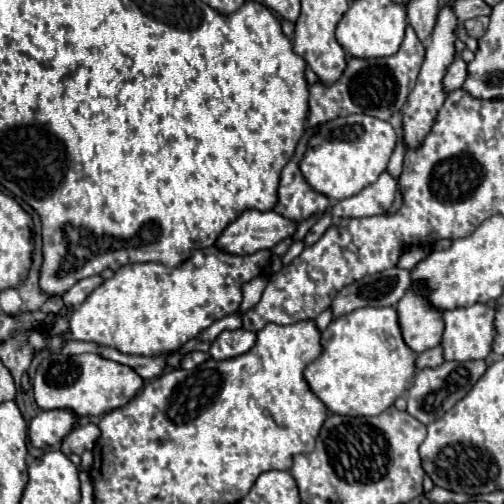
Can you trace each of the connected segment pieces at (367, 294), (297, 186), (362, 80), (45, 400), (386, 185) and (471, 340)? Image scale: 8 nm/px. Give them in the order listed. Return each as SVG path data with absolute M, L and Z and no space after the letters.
M392 267L376 275L366 275L346 285L332 301L332 317L338 319L360 307L396 307L408 291L412 279L408 271Z
M304 137L296 147L296 155L280 173L280 187L278 187L278 203L274 207L276 213L284 217L292 217L296 221L304 221L314 213L324 213L328 207L328 199L322 193L316 193L304 181L298 161L304 155Z
M410 25L406 27L406 37L396 55L382 57L382 59L348 57L348 67L334 85L324 87L320 83L314 83L310 87L310 123L308 125L316 125L316 121L330 121L332 117L346 117L352 113L366 113L382 121L388 121L394 113L400 113L404 109L410 95L410 81L414 87L422 59L424 59L424 45L416 37Z
M62 353L46 355L40 361L36 375L32 379L34 399L42 411L70 409L78 417L96 417L112 409L118 409L120 405L126 405L142 389L142 385L144 385L142 377L136 375L126 365L114 363L92 353L68 357L64 357Z
M384 171L374 183L366 185L360 193L336 201L334 207L330 209L330 215L334 219L382 215L392 205L396 189L398 189L396 179L388 171Z
M482 303L472 307L460 307L442 313L444 333L442 333L442 349L446 361L470 361L470 359L486 359L490 353L490 345L494 339L494 309Z

